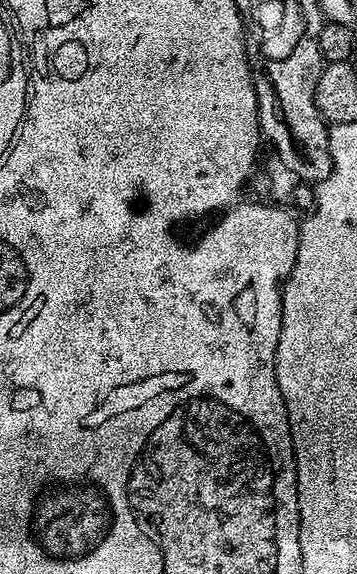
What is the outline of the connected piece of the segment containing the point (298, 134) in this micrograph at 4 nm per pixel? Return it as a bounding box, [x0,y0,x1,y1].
[251,59,331,185]

